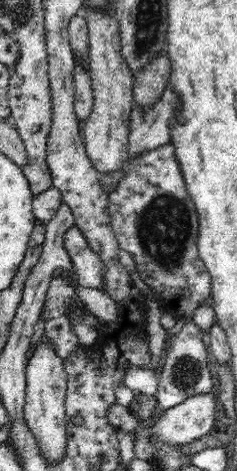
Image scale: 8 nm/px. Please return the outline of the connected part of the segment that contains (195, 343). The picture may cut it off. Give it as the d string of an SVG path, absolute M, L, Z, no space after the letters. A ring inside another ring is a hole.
M192 321L171 339L167 362L160 374L157 397L157 409L167 410L172 406L181 404L189 395L208 393L213 390L213 378L209 370L208 362L211 360L209 348L203 342L204 332Z

